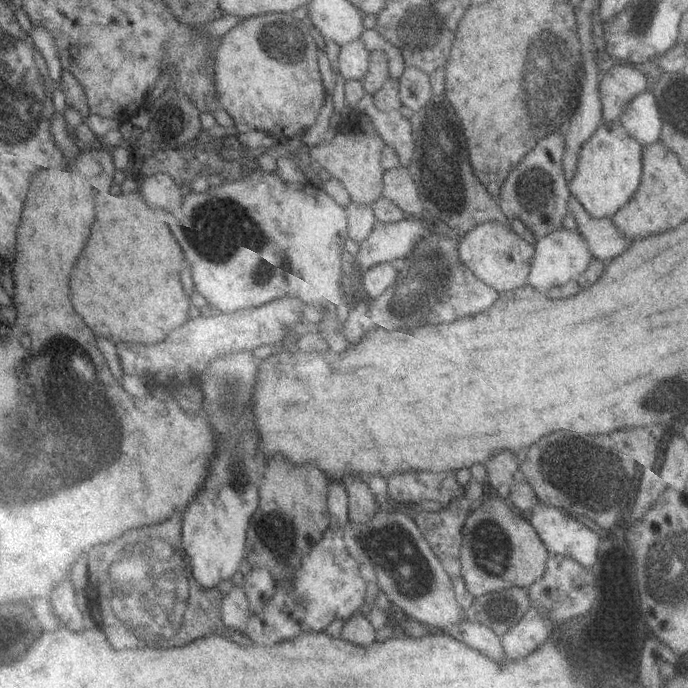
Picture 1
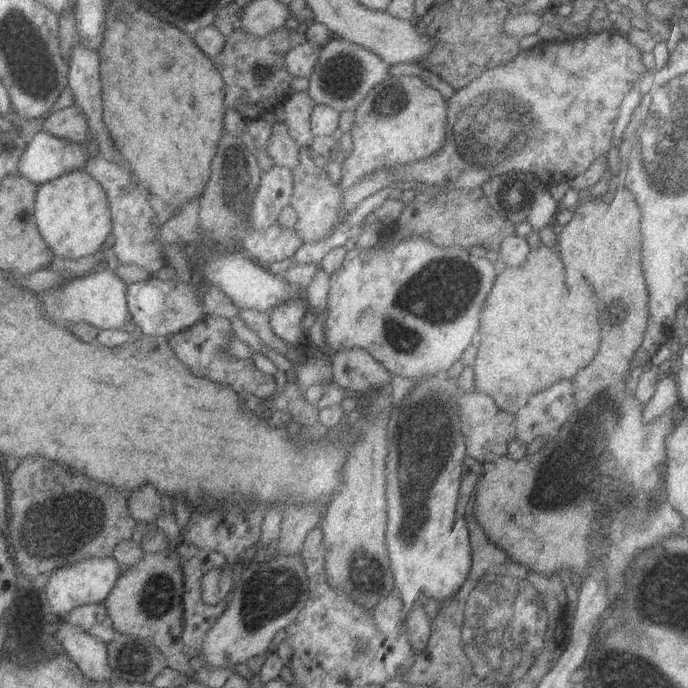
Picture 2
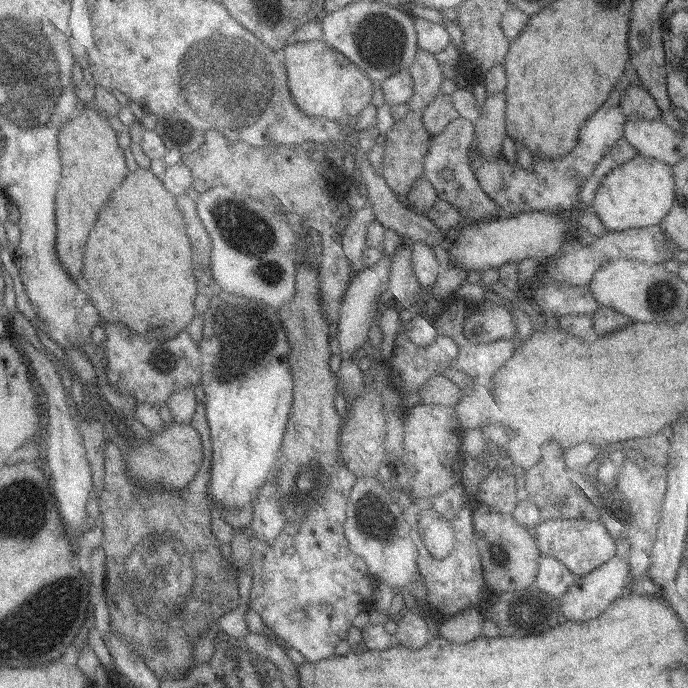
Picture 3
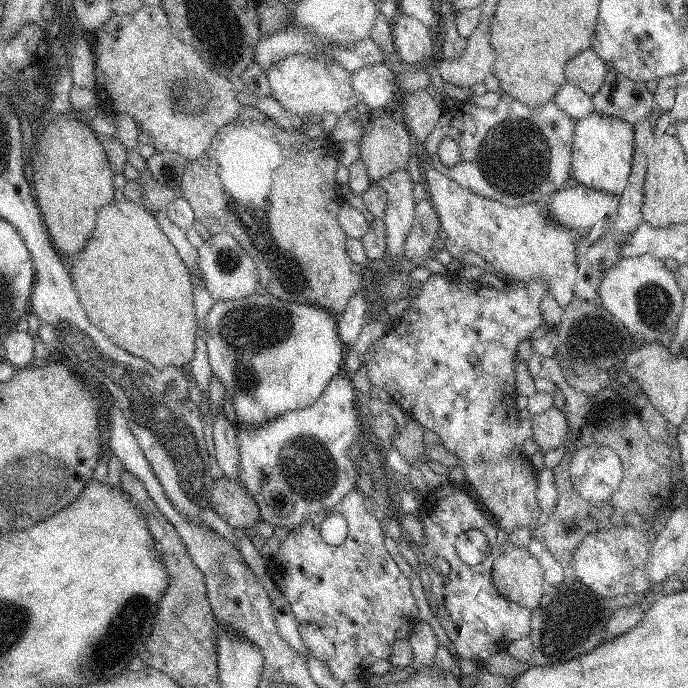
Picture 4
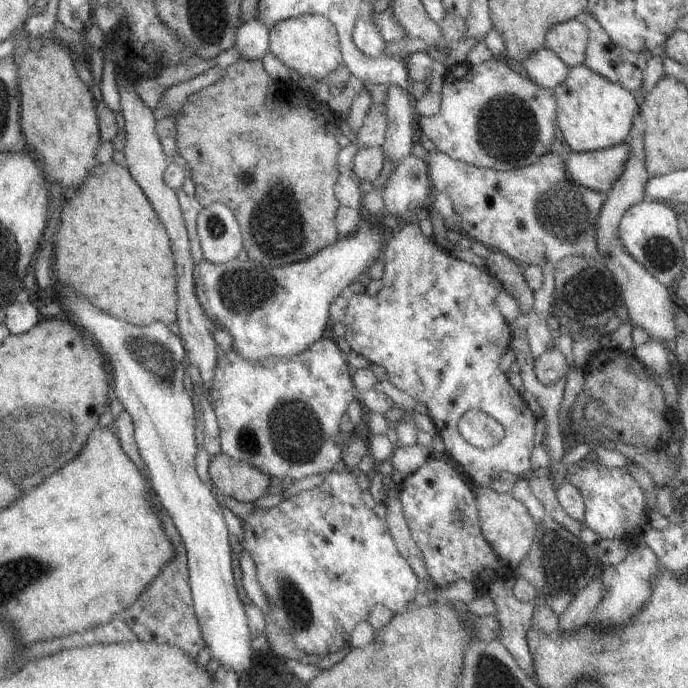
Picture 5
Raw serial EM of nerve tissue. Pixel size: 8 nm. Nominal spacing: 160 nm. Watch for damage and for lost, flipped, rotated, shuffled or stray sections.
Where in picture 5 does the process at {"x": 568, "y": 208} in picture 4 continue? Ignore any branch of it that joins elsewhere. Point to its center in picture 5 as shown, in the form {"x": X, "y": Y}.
{"x": 600, "y": 169}

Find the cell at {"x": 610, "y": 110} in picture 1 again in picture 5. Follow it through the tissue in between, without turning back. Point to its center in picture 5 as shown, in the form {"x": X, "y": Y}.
{"x": 569, "y": 41}

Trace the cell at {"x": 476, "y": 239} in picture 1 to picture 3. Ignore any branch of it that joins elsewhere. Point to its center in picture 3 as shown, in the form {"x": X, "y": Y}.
{"x": 649, "y": 244}

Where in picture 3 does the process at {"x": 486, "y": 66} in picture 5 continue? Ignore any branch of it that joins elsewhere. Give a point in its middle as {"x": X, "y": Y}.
{"x": 553, "y": 186}

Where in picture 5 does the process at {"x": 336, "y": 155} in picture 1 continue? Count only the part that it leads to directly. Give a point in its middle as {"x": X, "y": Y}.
{"x": 372, "y": 134}

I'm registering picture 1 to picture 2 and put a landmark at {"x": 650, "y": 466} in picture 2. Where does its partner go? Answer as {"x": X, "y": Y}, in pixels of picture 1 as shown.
{"x": 10, "y": 412}

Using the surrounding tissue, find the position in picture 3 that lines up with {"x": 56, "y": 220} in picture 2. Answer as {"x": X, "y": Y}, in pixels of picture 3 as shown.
{"x": 654, "y": 210}

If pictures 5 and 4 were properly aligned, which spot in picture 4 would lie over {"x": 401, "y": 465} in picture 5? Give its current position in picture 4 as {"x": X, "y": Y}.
{"x": 410, "y": 495}

